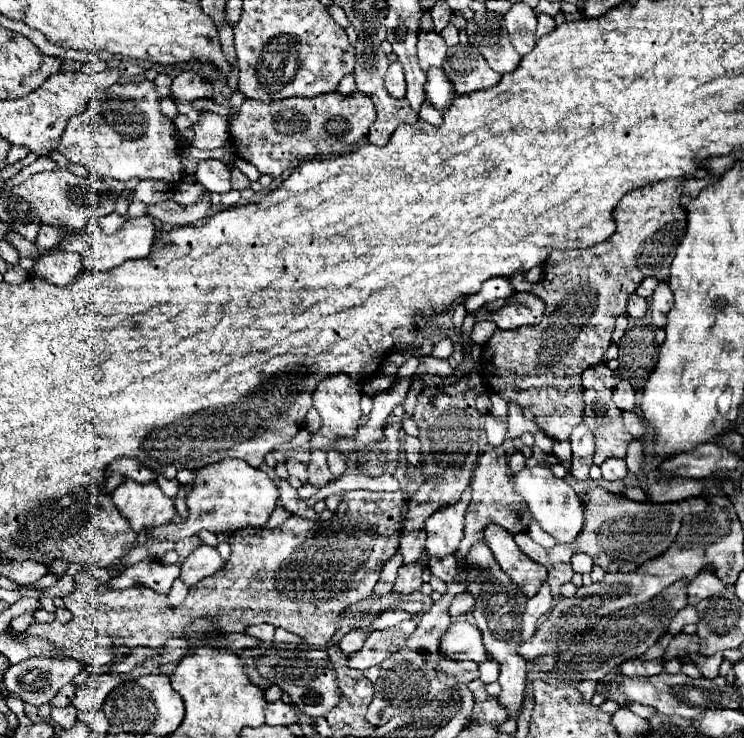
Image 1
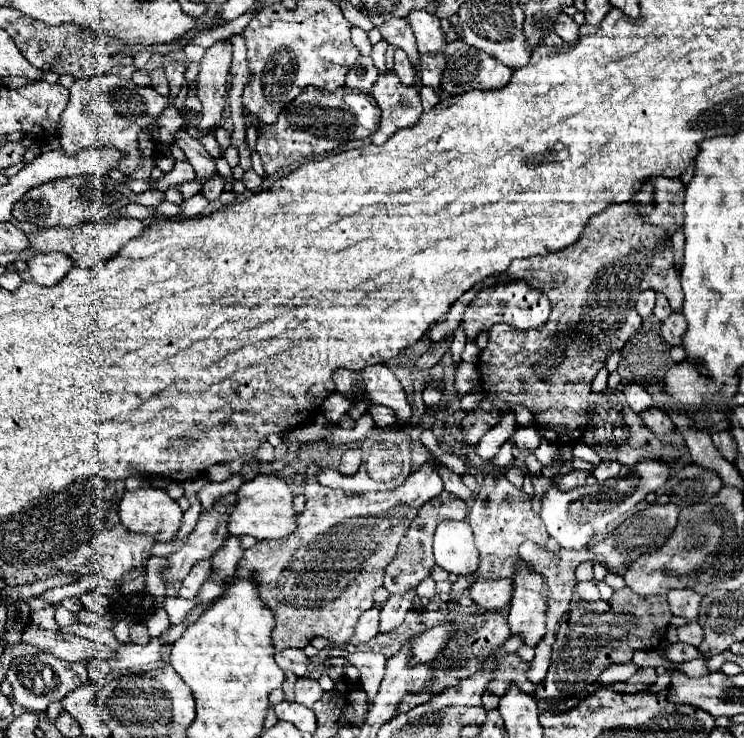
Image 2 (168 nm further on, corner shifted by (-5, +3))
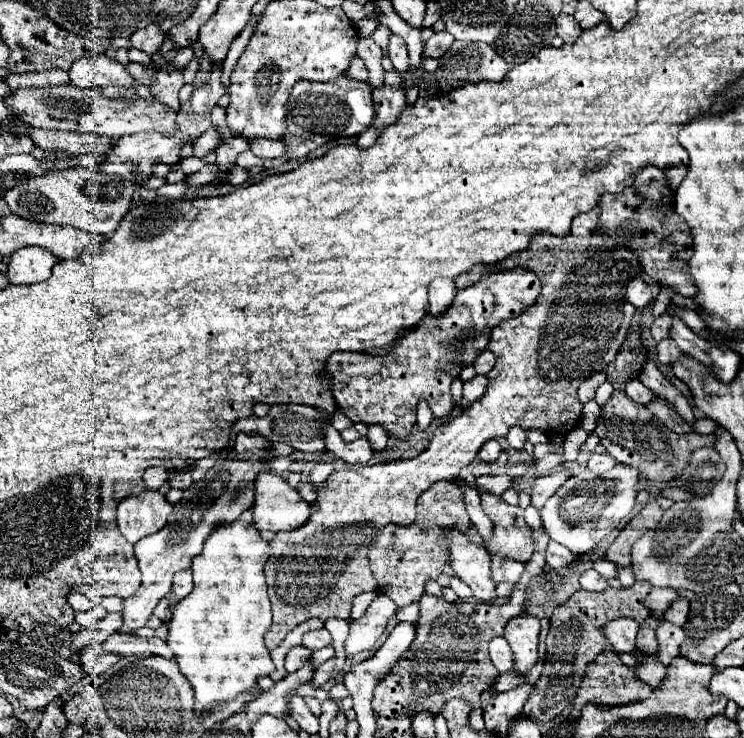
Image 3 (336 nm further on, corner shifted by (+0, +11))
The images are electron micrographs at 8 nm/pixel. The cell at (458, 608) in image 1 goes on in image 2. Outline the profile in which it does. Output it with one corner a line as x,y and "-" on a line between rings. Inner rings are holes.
484,579
476,581
470,587
470,593
476,605
484,609
504,609
510,603
512,589
510,579

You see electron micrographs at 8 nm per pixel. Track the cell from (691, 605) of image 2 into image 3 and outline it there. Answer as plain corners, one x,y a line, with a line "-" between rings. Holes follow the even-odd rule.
653,587
651,593
645,597
645,605
649,605
649,609
653,613
665,613
671,607
671,603
679,597
681,595
675,589
657,589
657,587

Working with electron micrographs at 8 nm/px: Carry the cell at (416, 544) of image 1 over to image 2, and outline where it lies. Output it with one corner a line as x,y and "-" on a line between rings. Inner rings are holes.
444,491
438,499
434,501
428,501
426,505
420,507
418,515
414,517
414,523
412,527
408,529
406,537
400,541
398,545
398,551
394,555
394,559
388,563
386,567
386,575
384,575
384,587
390,591
390,593
396,593
396,595
404,595
408,593
410,589
416,589
416,585
426,579
432,569
434,569
434,555
432,555
432,535
434,535
434,527
440,523
440,521
446,521
446,519
452,519
452,521
462,521
466,519
466,509
468,505
460,499
454,499
452,493
-
412,533
412,537
410,537

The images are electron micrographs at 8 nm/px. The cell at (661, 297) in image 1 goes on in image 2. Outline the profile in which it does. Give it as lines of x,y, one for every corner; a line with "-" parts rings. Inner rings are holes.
672,313
662,323
662,337
670,345
680,345
682,343
682,333
686,333
686,319
682,317
682,313

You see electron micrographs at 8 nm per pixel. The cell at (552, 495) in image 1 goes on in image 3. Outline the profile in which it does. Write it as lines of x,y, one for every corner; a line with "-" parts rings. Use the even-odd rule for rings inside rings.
617,463
611,471
601,477
583,471
575,477
569,477
567,483
543,505
541,519
549,537
569,551
583,555
591,551
601,539
605,539
611,531
615,531
631,509
635,507
639,491
639,473
637,469

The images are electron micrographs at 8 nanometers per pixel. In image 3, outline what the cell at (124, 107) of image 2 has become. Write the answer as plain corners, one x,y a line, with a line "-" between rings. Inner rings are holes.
105,55
79,59
69,71
71,85
81,89
93,89
95,93
109,99
139,99
134,79
127,73
126,66

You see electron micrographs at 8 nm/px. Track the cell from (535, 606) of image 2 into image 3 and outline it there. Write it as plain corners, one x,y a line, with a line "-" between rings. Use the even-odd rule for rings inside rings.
521,613
517,617
511,617
505,625
503,635
513,653
515,653
515,671
525,673
535,661
537,661
537,639
539,639
539,617

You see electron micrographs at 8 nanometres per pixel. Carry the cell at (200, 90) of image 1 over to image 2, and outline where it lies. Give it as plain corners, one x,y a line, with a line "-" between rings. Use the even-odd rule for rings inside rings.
230,39
218,41
212,47
208,47
200,61
196,95
202,103
200,125
198,125
202,131
208,131
222,119
222,109
226,105
226,91
228,91
226,85
228,85
230,61
232,61

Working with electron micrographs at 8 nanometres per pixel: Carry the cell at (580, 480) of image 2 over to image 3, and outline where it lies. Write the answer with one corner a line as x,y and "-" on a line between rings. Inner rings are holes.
557,471
557,473
551,473
547,477
539,477
533,485
533,493
531,493
531,501
537,509
541,509
545,505
545,501
557,493
557,489
567,481
567,475
565,471

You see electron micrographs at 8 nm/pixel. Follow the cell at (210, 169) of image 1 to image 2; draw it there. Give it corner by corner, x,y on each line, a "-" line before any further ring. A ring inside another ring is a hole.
180,129
174,137
172,137
174,143
178,143
178,147
186,153
188,157
188,163
196,169
196,177
198,179
210,179
212,175
216,175
216,165
214,165
214,157
202,147
202,143
192,137
188,131

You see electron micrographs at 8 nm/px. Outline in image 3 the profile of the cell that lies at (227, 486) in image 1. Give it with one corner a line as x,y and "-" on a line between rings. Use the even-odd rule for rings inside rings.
259,473
255,481
253,527
267,531
291,531
309,519
309,505
277,473

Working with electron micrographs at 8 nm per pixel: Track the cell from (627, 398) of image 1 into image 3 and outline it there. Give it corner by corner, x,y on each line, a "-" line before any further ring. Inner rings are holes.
631,379
631,381
627,381
627,385
625,385
625,393
627,393
627,397
629,397
631,401
641,403
641,405
647,405
649,401
655,399
655,395
653,395
653,393
651,393
639,379

